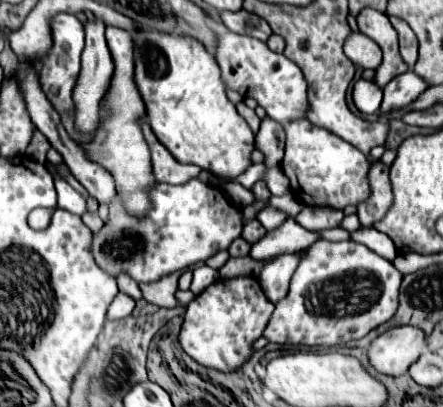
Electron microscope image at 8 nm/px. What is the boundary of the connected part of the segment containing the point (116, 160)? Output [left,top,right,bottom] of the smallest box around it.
[82,27,156,215]

